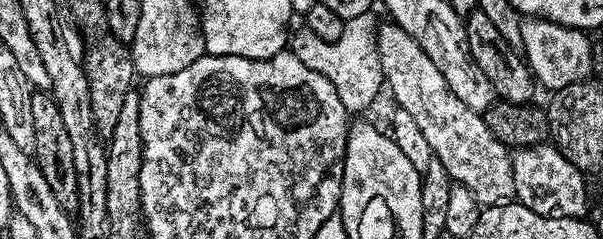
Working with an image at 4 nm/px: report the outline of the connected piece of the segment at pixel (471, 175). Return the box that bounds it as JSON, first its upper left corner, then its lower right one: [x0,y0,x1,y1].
[376,23,515,207]

